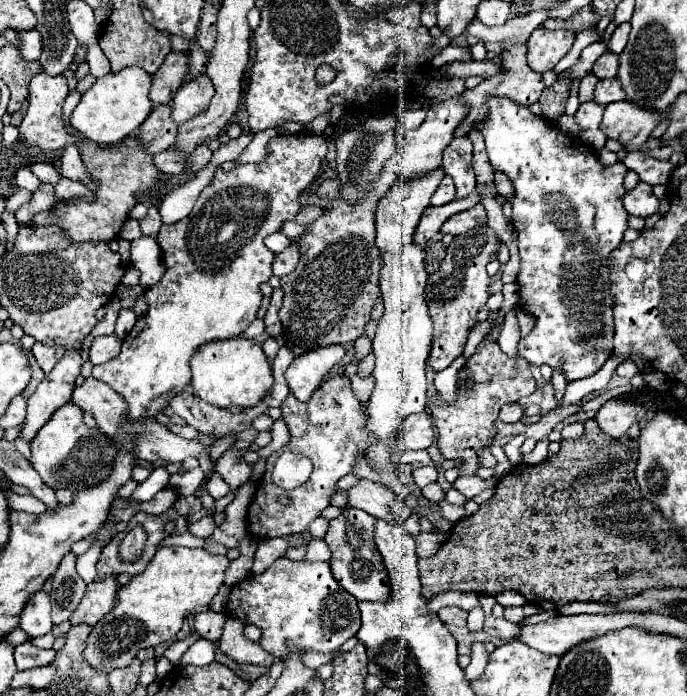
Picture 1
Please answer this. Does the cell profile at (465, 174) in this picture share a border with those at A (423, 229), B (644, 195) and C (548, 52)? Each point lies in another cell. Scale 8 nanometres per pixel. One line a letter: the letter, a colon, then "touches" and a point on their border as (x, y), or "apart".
A: touches (467, 195)
B: apart
C: apart

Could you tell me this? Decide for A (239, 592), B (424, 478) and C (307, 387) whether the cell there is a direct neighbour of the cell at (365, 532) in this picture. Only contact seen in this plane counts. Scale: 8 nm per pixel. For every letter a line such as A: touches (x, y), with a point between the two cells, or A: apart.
A: touches (340, 584)
B: apart
C: apart

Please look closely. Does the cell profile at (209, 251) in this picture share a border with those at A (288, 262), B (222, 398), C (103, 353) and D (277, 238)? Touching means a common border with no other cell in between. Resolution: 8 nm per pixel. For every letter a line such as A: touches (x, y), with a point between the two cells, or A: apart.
A: touches (271, 265)
B: touches (202, 346)
C: touches (111, 359)
D: touches (265, 243)

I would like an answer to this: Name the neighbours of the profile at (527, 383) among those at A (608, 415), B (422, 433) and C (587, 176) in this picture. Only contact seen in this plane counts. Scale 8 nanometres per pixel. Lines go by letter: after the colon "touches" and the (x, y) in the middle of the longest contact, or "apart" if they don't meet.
A: apart
B: touches (433, 427)
C: touches (524, 359)

